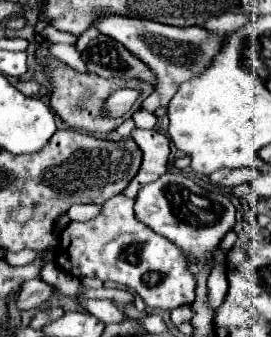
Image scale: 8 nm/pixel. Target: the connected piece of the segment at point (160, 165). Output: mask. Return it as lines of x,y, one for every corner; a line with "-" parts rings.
134,128
132,130
132,138
140,146
140,150
144,152
144,160
142,160
142,166
140,166
138,174
134,176
134,180
122,192
128,198
134,198
134,194
142,186
150,184
152,180
158,180
166,172
168,154
170,154
170,140
168,140
168,136
164,136
162,132
158,132
154,128
150,128
150,130

